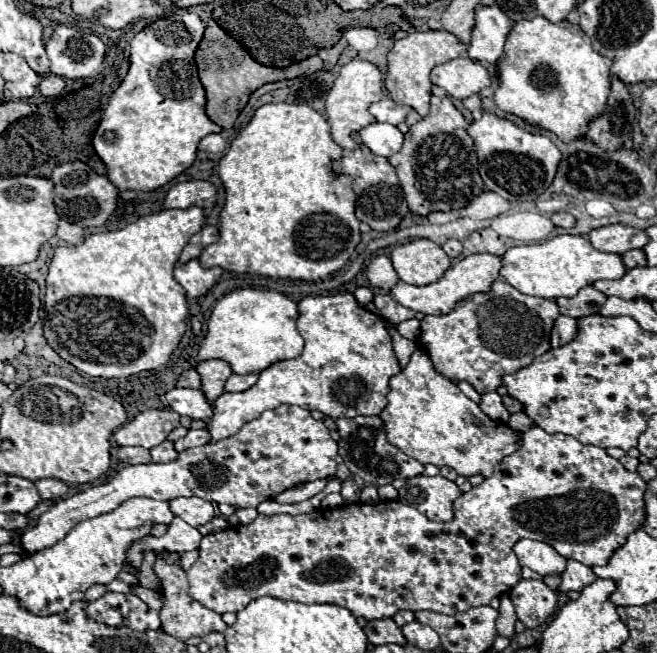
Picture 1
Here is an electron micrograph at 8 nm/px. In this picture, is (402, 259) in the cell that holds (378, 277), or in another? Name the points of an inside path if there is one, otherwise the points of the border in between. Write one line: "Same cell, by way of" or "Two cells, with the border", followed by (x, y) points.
Two cells, with the border (388, 253), (390, 255), (391, 262), (393, 263), (393, 268), (395, 269), (395, 272), (397, 272), (397, 276), (400, 279)

